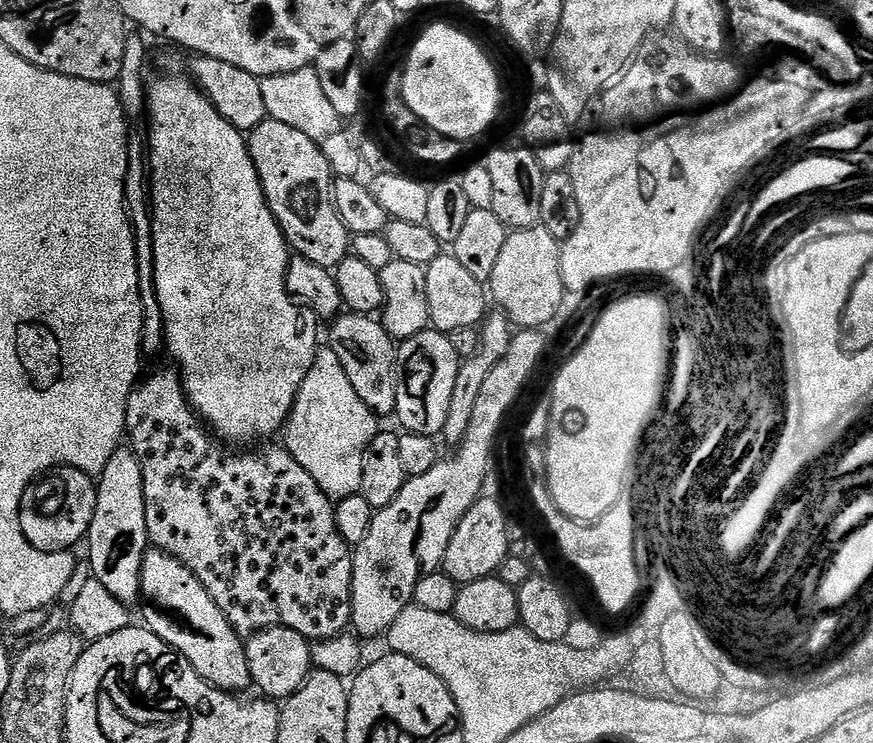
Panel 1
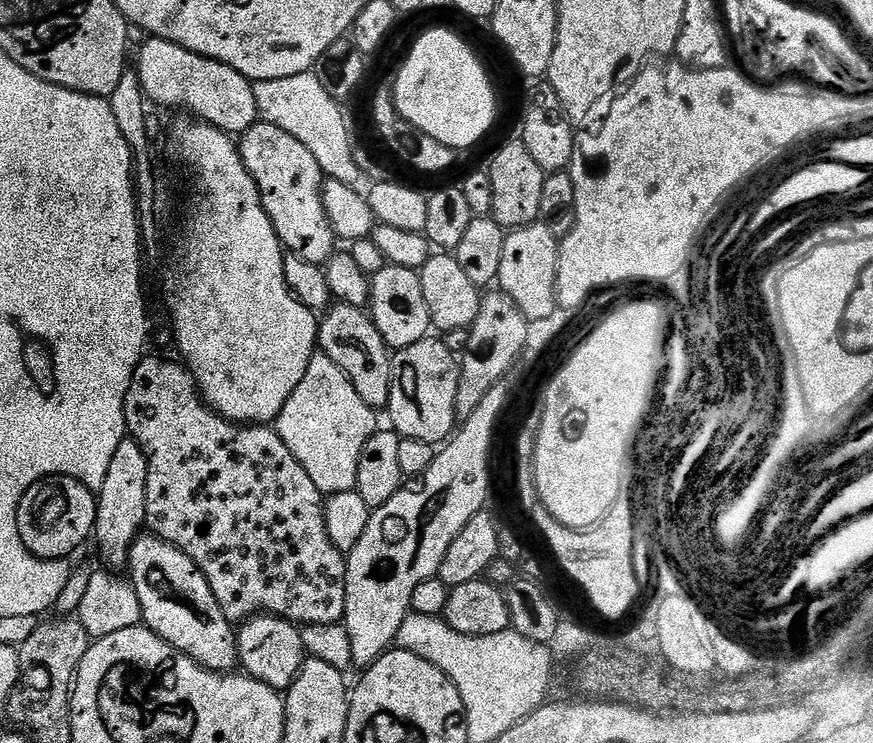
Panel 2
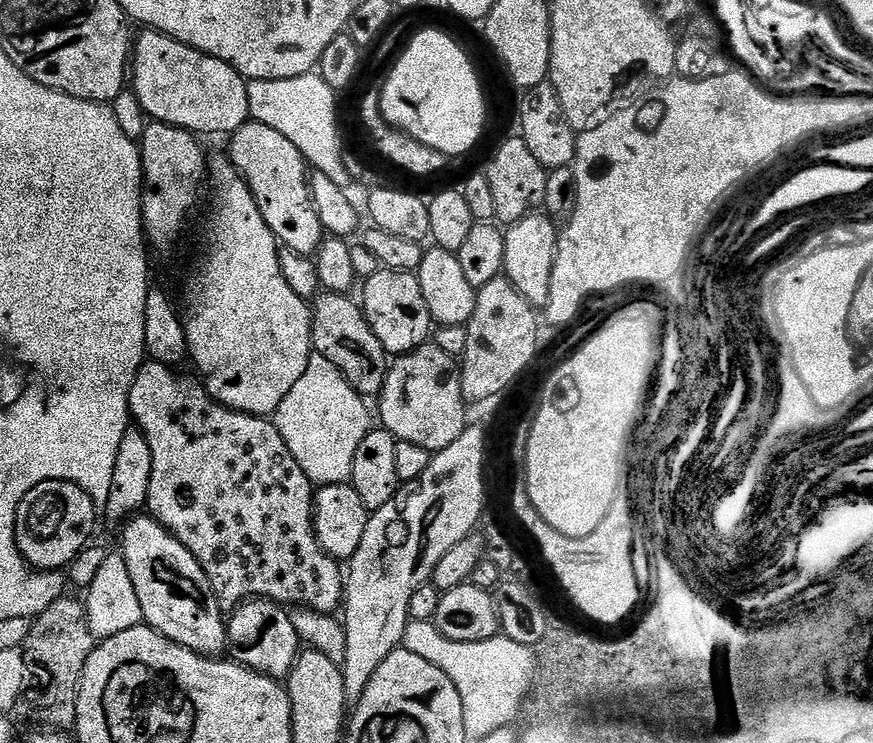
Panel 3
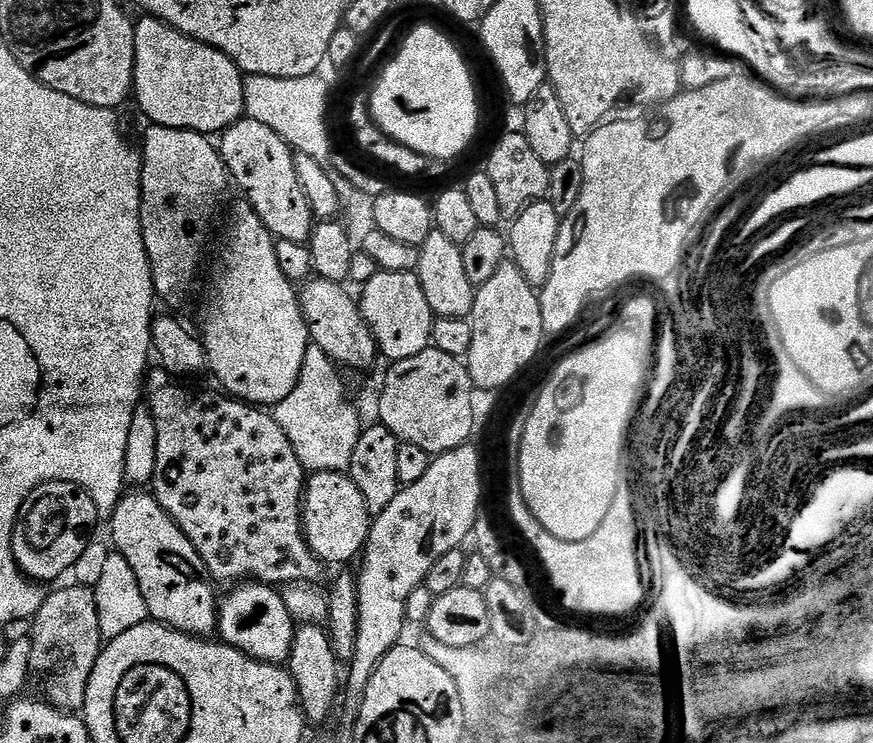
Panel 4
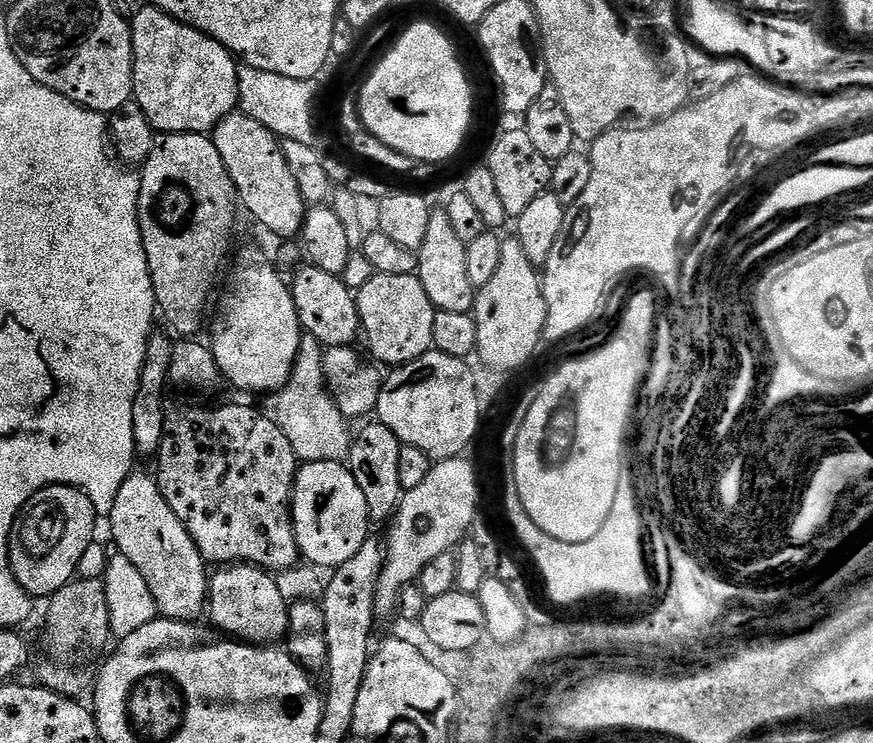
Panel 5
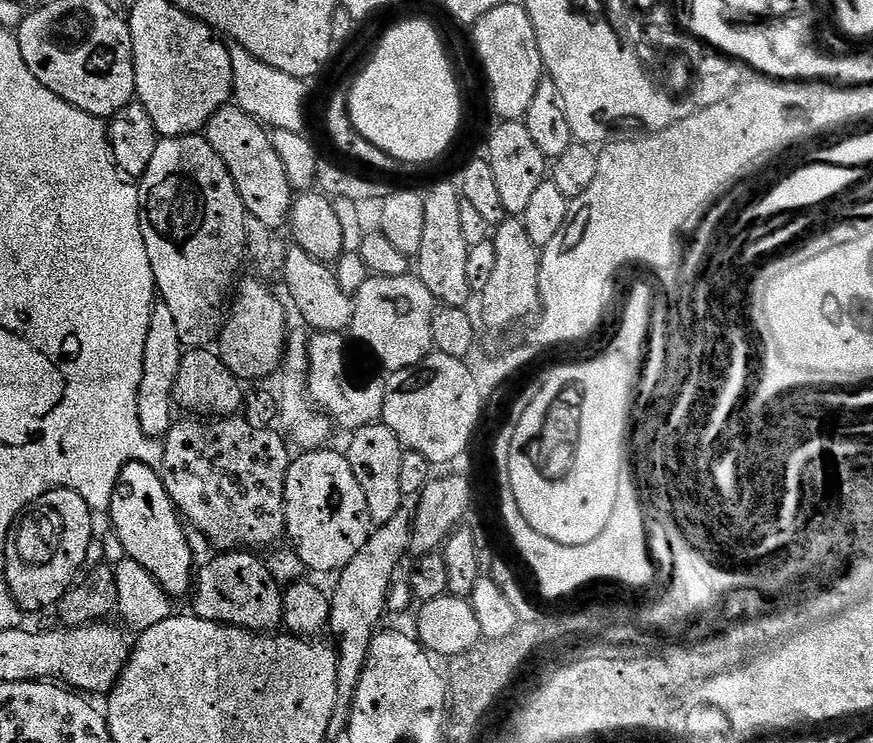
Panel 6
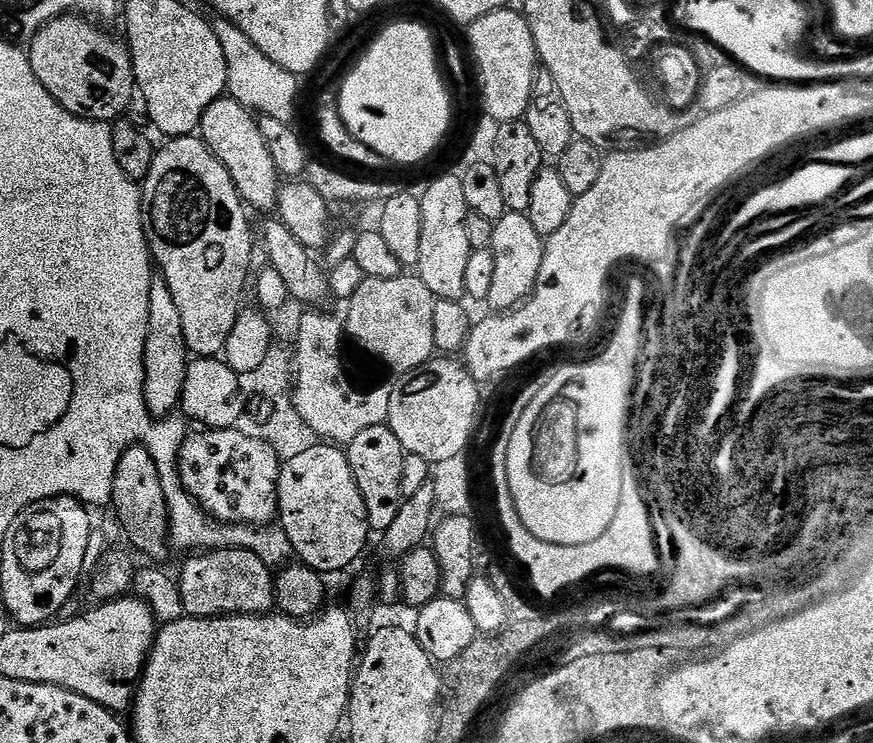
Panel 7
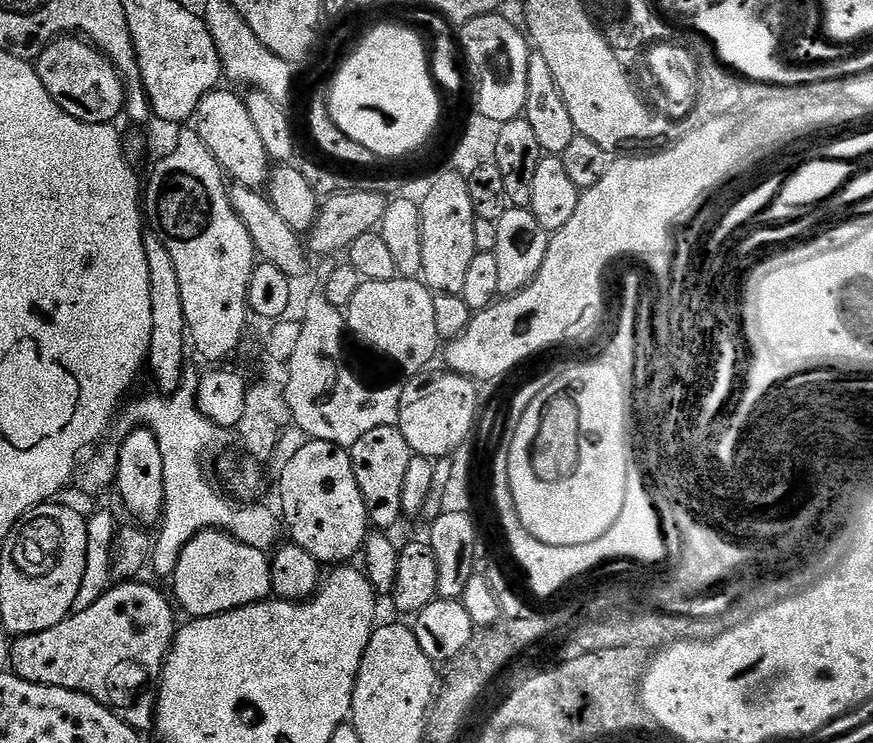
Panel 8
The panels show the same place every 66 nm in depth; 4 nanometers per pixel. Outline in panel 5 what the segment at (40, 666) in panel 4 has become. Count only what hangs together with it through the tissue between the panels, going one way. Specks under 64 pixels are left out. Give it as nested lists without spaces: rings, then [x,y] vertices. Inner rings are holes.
[[[77,578],[62,586],[47,601],[48,617],[42,621],[44,657],[36,668],[35,683],[63,696],[83,697],[83,692],[93,687],[96,655],[110,640],[110,610],[107,609],[106,586],[103,579]]]

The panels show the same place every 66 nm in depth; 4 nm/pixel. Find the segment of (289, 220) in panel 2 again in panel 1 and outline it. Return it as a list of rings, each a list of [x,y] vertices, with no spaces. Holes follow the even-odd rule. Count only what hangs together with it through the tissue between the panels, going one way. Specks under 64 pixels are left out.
[[[271,118],[247,133],[246,139],[264,197],[289,249],[314,266],[335,270],[350,254],[350,233],[332,201],[334,173],[322,150],[300,130]]]

